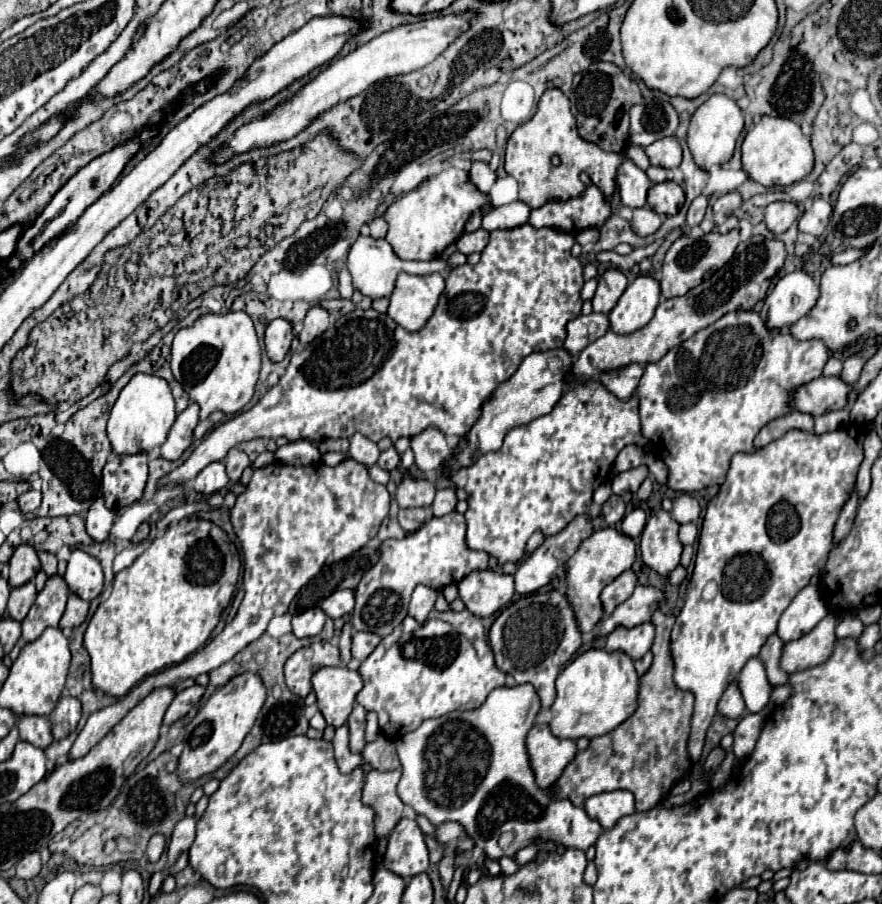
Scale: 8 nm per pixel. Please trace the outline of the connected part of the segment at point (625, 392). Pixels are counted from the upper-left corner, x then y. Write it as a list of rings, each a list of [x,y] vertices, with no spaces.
[[[627,364],[623,368],[615,368],[615,372],[601,372],[599,380],[617,398],[627,400],[635,392],[641,374],[643,374],[643,366],[641,364]]]

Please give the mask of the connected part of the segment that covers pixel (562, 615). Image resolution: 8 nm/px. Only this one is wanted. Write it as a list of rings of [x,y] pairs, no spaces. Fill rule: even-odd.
[[[537,592],[523,596],[501,610],[489,628],[489,644],[493,648],[497,668],[505,674],[511,674],[517,684],[533,684],[541,698],[541,710],[547,710],[555,700],[555,678],[559,670],[581,646],[581,632],[563,594],[551,592],[549,600],[547,592]]]

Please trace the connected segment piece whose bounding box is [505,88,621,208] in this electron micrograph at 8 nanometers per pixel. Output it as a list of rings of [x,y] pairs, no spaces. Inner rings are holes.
[[[551,88],[541,96],[535,116],[509,136],[505,154],[505,170],[519,182],[519,200],[529,208],[539,208],[551,198],[567,200],[571,196],[579,196],[585,188],[579,180],[581,172],[587,172],[593,184],[597,184],[603,194],[611,198],[619,164],[621,154],[603,152],[597,144],[579,138],[575,116],[571,114],[571,102],[563,92],[559,92],[559,88]],[[555,154],[561,158],[559,166],[551,164],[551,156]]]

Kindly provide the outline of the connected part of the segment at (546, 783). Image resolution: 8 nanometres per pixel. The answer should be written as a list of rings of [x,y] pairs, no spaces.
[[[535,724],[527,734],[527,752],[537,786],[547,790],[575,758],[577,746],[573,740],[553,736],[547,724]]]

